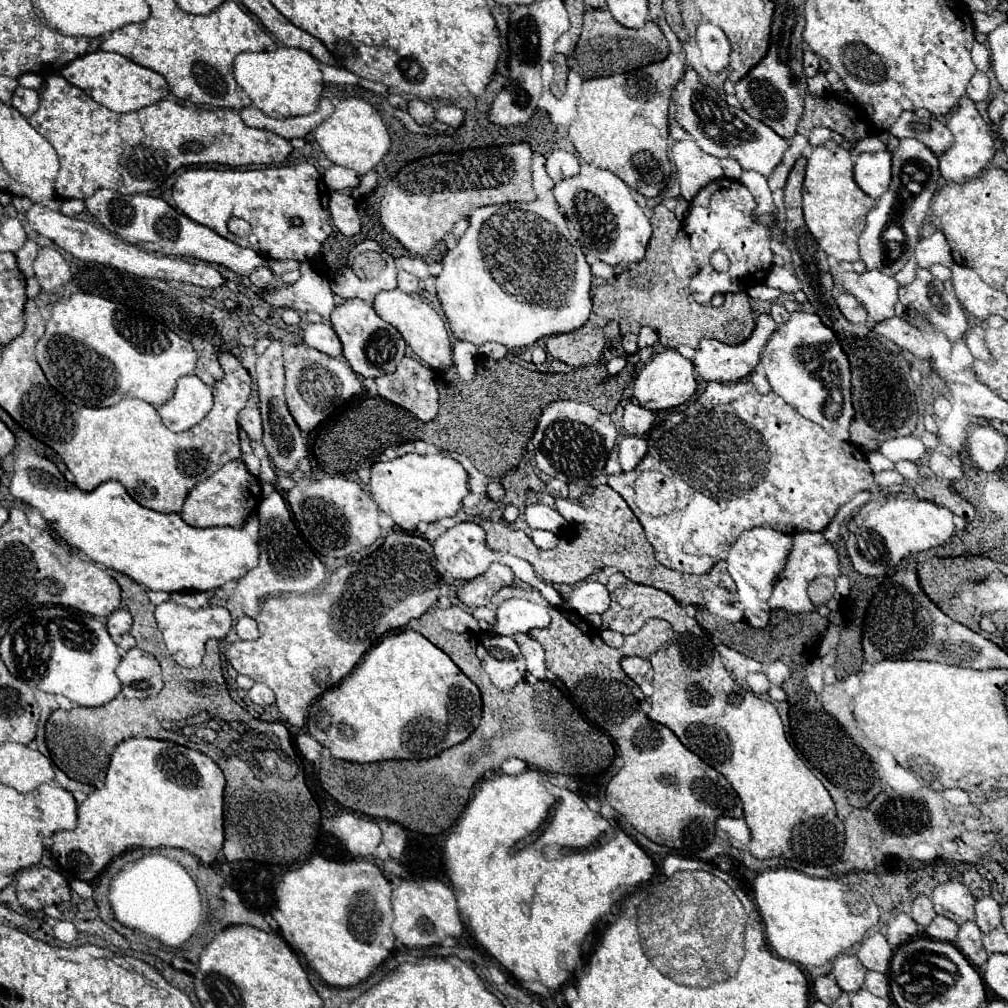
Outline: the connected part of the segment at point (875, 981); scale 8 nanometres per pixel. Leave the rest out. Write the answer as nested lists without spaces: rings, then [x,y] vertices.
[[[867,970],[867,978],[865,978],[865,988],[875,994],[875,996],[887,996],[887,976],[881,972],[871,972]]]

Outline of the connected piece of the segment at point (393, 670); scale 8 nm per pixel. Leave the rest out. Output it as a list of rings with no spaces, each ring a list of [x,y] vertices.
[[[403,630],[387,636],[367,656],[359,666],[347,674],[337,686],[327,690],[309,708],[307,732],[337,760],[347,762],[377,762],[391,758],[421,760],[439,756],[443,750],[463,742],[481,720],[481,698],[479,688],[469,680],[455,662],[439,648],[435,648],[427,638],[413,630]]]

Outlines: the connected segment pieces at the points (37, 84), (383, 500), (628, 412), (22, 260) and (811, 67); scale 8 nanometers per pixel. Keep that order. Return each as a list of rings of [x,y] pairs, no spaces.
[[[23,72],[23,76],[19,76],[19,84],[27,86],[27,88],[39,90],[43,86],[43,82],[45,82],[45,78],[41,74],[37,74],[37,72]]]
[[[441,452],[431,456],[403,454],[387,462],[377,462],[371,470],[371,496],[379,508],[389,514],[395,524],[413,532],[421,522],[437,522],[441,518],[457,516],[463,498],[469,494],[469,472],[451,456]]]
[[[635,400],[627,402],[625,412],[623,412],[623,420],[621,420],[621,426],[627,434],[641,436],[651,428],[653,422],[655,422],[655,414],[649,408],[643,408],[641,404],[635,404]]]
[[[27,242],[19,252],[17,252],[17,260],[19,260],[19,268],[23,270],[25,276],[33,276],[33,262],[35,262],[35,242]]]
[[[805,46],[805,58],[803,58],[803,62],[805,62],[805,72],[809,76],[813,76],[819,70],[819,56],[815,56],[815,52],[811,52],[811,48],[807,48],[807,46]]]

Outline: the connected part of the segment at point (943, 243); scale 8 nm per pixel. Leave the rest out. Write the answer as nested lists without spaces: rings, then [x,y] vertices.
[[[937,230],[929,238],[921,238],[917,242],[917,246],[915,246],[913,258],[923,268],[929,268],[933,264],[943,264],[943,266],[951,267],[955,263],[950,246],[947,240],[945,240],[945,236],[943,236],[941,230]]]

